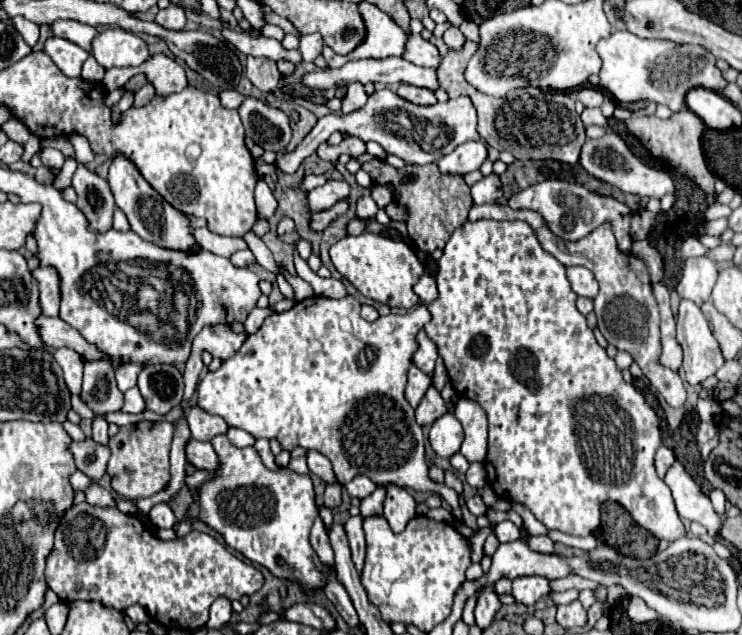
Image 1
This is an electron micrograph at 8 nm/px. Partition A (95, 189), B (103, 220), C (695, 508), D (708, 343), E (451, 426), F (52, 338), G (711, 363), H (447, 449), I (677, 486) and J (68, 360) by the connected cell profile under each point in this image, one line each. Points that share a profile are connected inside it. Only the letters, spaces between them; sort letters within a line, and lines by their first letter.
A B
C I
D G
E H
F
J

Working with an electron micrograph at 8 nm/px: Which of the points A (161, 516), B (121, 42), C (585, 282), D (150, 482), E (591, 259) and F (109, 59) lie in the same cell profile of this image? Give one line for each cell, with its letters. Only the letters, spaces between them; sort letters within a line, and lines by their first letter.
A
B F
C
D
E

